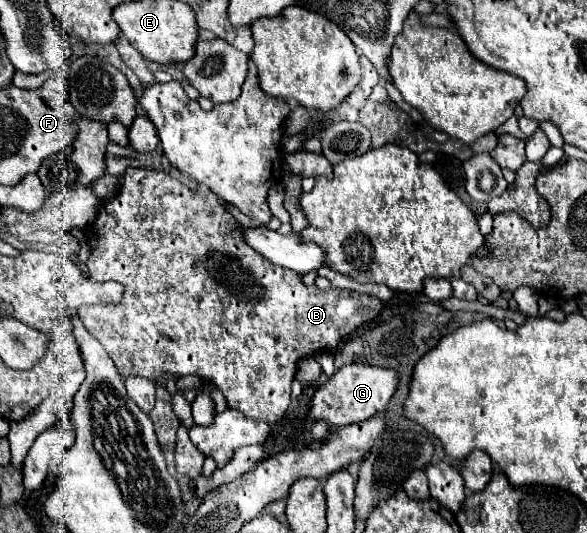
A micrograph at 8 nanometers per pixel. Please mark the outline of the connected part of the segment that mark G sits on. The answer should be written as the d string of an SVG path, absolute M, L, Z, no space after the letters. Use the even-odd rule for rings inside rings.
M349 364L339 368L325 384L321 384L311 400L311 408L307 414L309 422L323 420L329 426L347 426L347 424L357 424L365 422L371 416L379 414L385 410L387 402L391 400L395 388L397 388L399 376L393 370L385 368L369 368L363 364Z

